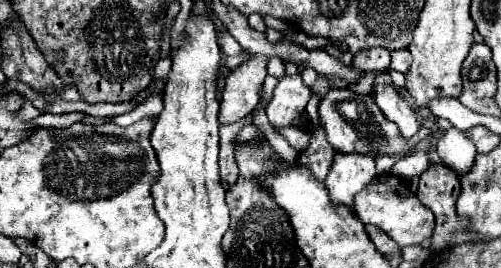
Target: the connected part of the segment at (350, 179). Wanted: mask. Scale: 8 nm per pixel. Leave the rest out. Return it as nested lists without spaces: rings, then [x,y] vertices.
[[[336,153],[330,173],[326,177],[326,189],[336,205],[344,205],[354,213],[354,197],[362,187],[374,179],[374,159],[364,155]]]

